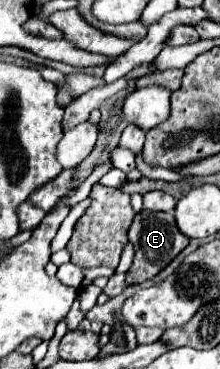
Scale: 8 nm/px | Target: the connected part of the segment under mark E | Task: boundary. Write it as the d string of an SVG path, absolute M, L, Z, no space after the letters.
M143 209L141 213L135 215L133 225L129 229L129 241L135 247L135 261L133 261L131 269L127 271L127 277L125 277L127 285L137 285L137 283L153 279L189 245L189 237L177 229L175 217L171 213L153 213L147 209Z

